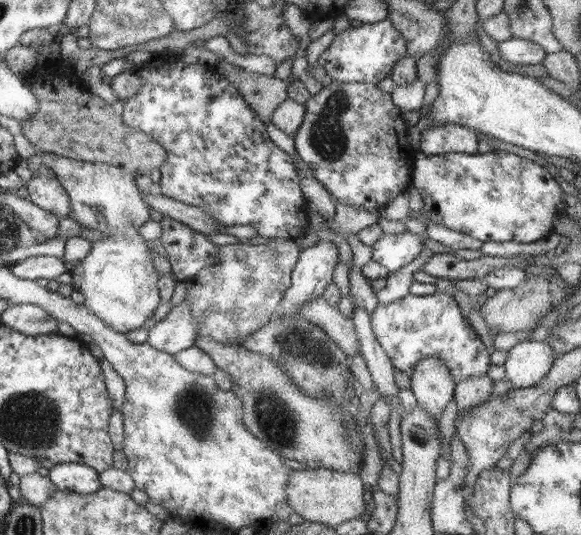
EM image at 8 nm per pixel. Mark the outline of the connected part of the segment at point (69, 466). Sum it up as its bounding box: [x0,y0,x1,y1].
[48,463,102,494]

